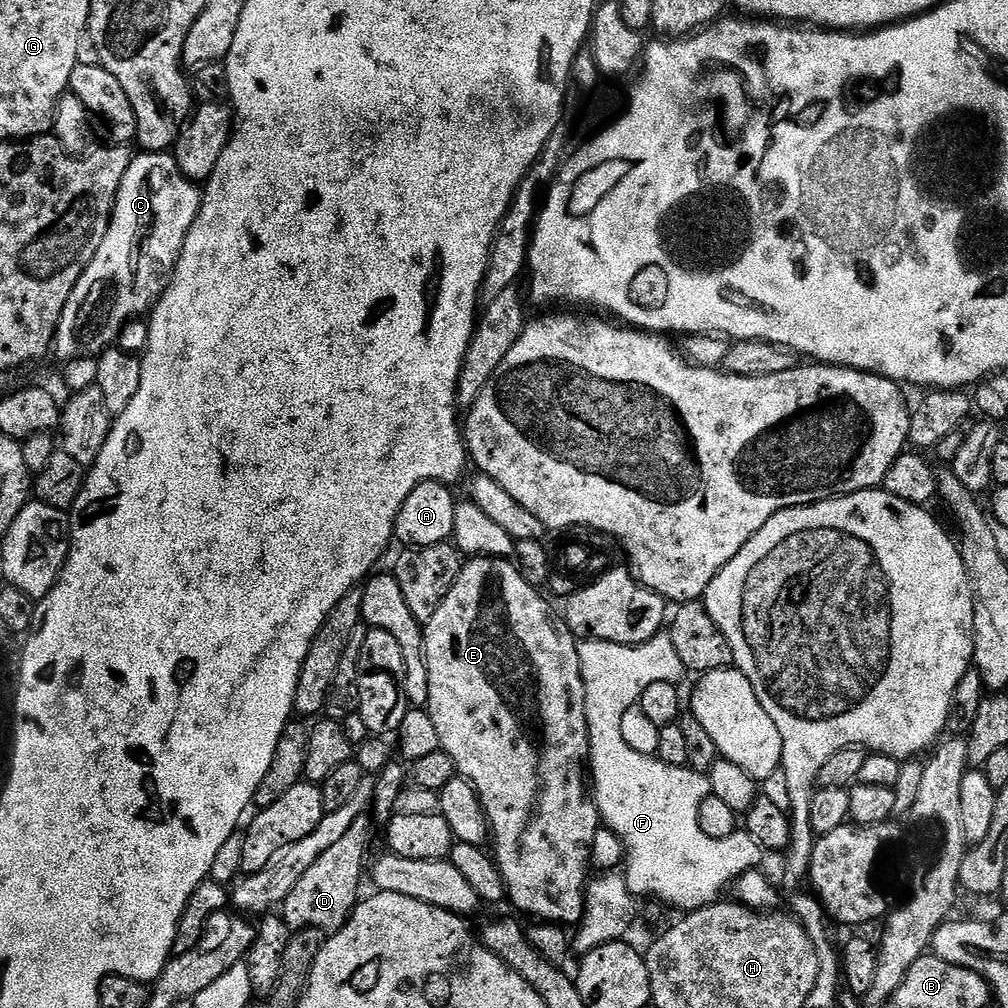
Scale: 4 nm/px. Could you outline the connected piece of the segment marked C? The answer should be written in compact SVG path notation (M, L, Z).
M141 151L139 155L129 159L128 169L116 195L116 205L112 207L112 221L108 224L106 238L102 238L98 254L94 254L82 278L78 278L78 286L74 286L70 302L66 302L66 310L62 310L54 341L54 356L60 362L80 360L83 356L98 358L117 343L120 331L131 320L139 316L147 317L151 313L168 288L168 281L172 279L172 272L182 254L186 234L200 213L201 189L182 175L175 155L146 151Z

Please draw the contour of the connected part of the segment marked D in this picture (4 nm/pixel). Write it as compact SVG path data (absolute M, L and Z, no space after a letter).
M365 815L351 826L350 830L330 850L326 851L317 862L299 879L298 884L282 903L282 915L288 927L293 930L317 928L322 934L340 931L344 923L352 917L358 901L361 899L360 879L365 879L366 864L364 859L372 848L371 815Z

